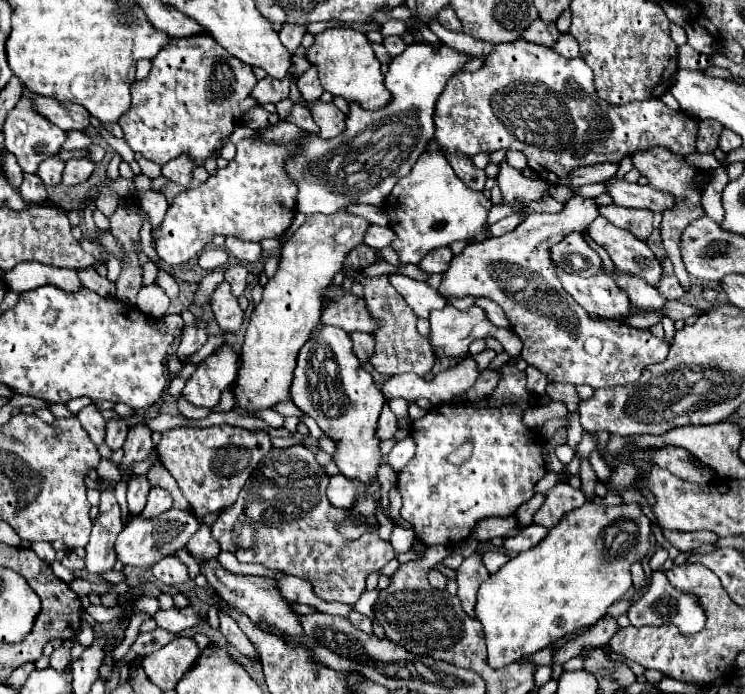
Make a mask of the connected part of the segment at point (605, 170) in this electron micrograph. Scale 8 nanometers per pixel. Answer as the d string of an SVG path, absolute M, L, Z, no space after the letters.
M597 163L597 165L589 165L589 167L579 167L571 173L571 183L573 185L585 185L585 183L601 183L611 179L617 173L619 165L615 163Z

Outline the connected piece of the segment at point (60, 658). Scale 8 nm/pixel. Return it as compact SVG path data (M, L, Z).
M71 641L71 643L63 643L61 647L57 647L55 651L53 651L53 655L51 655L51 667L55 667L55 669L65 669L67 665L69 665L69 657L71 657L71 647L73 647L73 643L75 641Z

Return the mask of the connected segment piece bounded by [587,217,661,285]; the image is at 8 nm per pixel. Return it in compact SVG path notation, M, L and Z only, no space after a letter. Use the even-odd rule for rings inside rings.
M597 217L587 227L587 233L597 245L601 245L609 253L617 269L639 275L651 285L659 283L661 263L655 259L645 241L639 241L629 231L611 225L605 217Z

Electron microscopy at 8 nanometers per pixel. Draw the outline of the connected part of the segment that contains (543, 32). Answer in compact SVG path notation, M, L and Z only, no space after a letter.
M537 19L535 23L531 23L531 27L527 27L527 31L523 31L523 39L529 43L537 43L537 45L545 45L545 47L553 47L559 39L559 31L553 25L545 25L541 19Z

